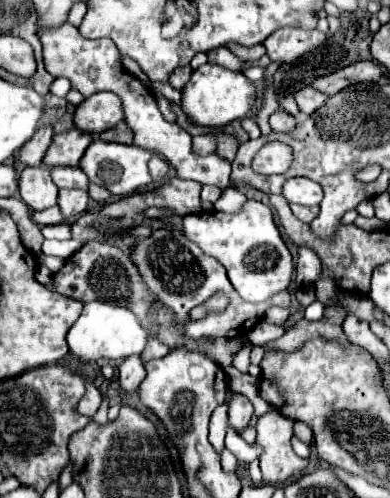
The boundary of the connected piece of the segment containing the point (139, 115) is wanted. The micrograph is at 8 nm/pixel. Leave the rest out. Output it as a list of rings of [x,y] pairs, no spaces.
[[[68,21],[56,29],[46,29],[40,35],[42,47],[44,47],[44,67],[50,71],[50,75],[66,77],[72,83],[72,89],[80,91],[84,97],[90,97],[100,91],[110,91],[120,97],[122,111],[124,111],[124,123],[134,131],[134,145],[142,147],[146,151],[154,151],[156,155],[162,155],[178,173],[180,179],[198,181],[202,185],[216,185],[220,189],[226,189],[230,185],[230,163],[226,159],[220,159],[218,155],[208,157],[196,157],[192,155],[192,137],[186,129],[182,129],[178,123],[170,123],[162,117],[158,109],[158,101],[148,91],[148,87],[138,81],[134,75],[130,75],[122,67],[120,53],[116,45],[110,39],[86,39],[78,33],[74,25]]]

